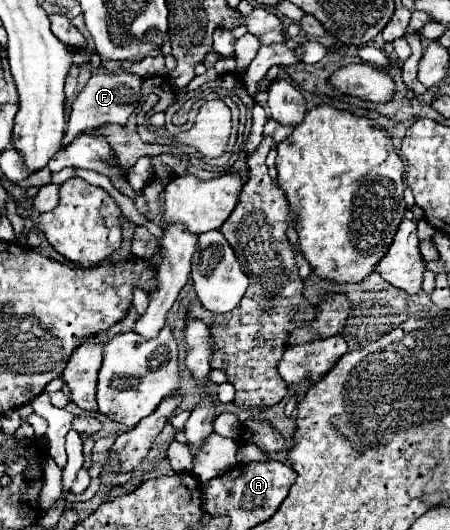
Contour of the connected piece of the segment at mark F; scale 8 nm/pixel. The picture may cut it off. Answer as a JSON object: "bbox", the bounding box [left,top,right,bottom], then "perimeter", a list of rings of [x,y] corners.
{"bbox":[62,71,143,145],"perimeter":[[[127,71],[117,73],[117,75],[109,75],[109,73],[93,75],[87,81],[87,85],[83,87],[83,91],[73,101],[73,109],[71,109],[69,123],[67,123],[62,141],[63,145],[67,145],[71,139],[75,139],[75,135],[87,131],[87,129],[101,127],[105,123],[125,125],[129,115],[135,111],[133,107],[137,107],[137,103],[141,101],[141,83],[143,83],[143,77],[139,77],[137,73],[127,73]]]}

